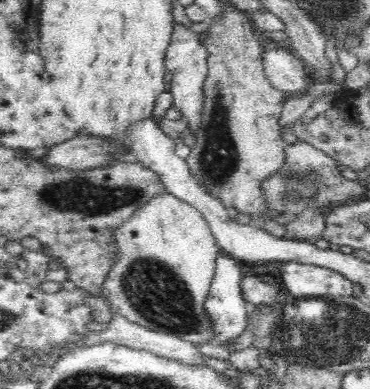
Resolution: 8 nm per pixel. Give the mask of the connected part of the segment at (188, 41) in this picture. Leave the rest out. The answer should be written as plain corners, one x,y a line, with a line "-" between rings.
176,22
165,55
165,67
172,74
169,92
173,95
173,106
188,119
187,127
194,136
200,129
200,117
204,107
204,83
208,77
208,49
202,38
203,36

